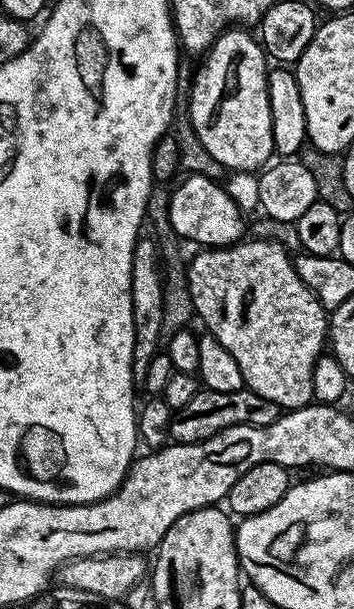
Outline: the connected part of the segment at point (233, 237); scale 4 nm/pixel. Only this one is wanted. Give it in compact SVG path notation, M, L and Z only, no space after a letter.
M189 175L173 191L169 199L169 223L172 234L182 240L201 243L202 248L232 247L242 242L247 231L247 219L243 211L228 195L219 182L212 183L205 175Z

